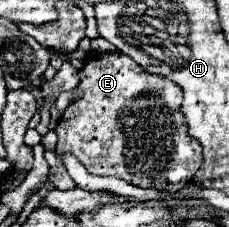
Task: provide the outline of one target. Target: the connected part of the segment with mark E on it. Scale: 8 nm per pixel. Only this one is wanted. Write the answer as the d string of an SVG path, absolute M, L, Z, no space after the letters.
M92 53L80 69L80 85L76 87L76 93L82 97L68 105L56 127L58 157L62 157L66 151L72 151L88 169L88 173L118 177L144 189L150 187L176 193L194 179L202 165L202 145L188 135L186 117L180 109L182 89L178 89L174 81L148 75L124 53Z

